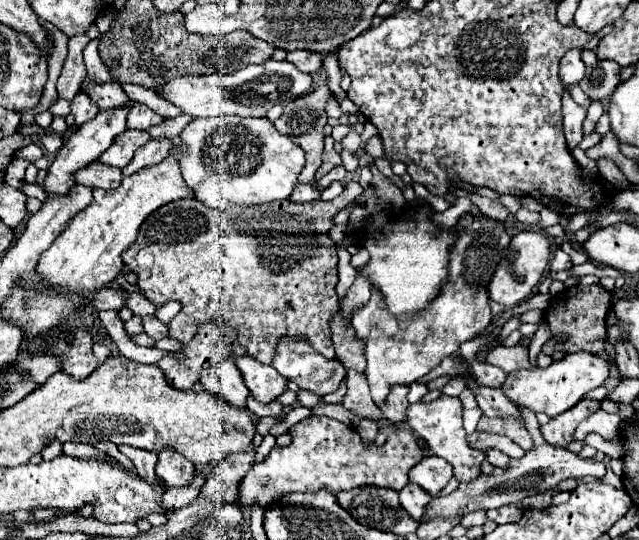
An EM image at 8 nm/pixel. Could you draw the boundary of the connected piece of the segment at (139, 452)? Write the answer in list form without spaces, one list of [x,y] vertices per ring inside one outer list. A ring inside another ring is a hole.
[[[119,445],[119,451],[133,461],[137,473],[139,473],[143,479],[149,479],[151,483],[159,483],[159,481],[157,481],[157,475],[155,475],[157,453],[145,451],[145,449],[139,449],[139,447],[129,447],[129,445]]]

